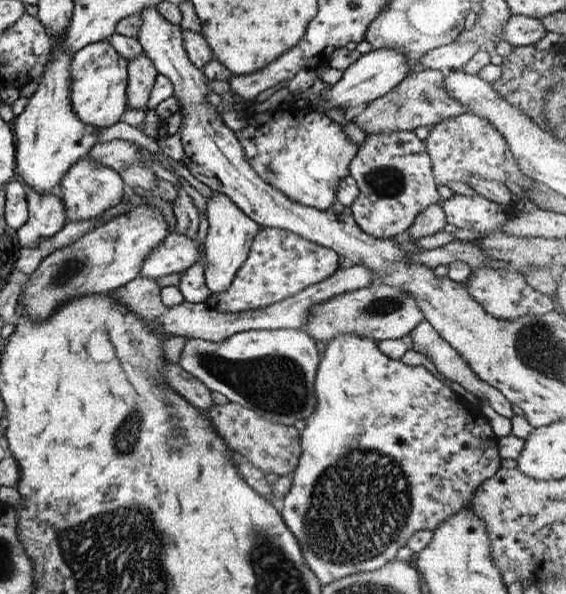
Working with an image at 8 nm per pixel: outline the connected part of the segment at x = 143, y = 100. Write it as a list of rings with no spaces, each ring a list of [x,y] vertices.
[[[144,55],[127,60],[127,86],[125,87],[127,108],[147,110],[148,96],[156,74],[153,63]]]

